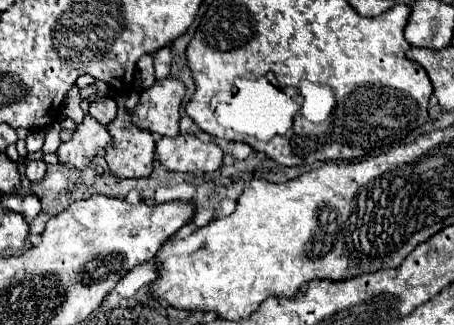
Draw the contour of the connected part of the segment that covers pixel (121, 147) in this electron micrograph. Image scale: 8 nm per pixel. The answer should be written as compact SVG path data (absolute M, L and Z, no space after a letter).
M125 90L115 100L117 100L119 110L117 110L115 120L107 124L107 130L113 136L113 140L111 140L111 144L105 146L105 160L111 168L111 172L119 178L147 178L151 174L153 162L155 162L155 138L149 130L139 130L131 122L131 114L139 102L139 92Z

